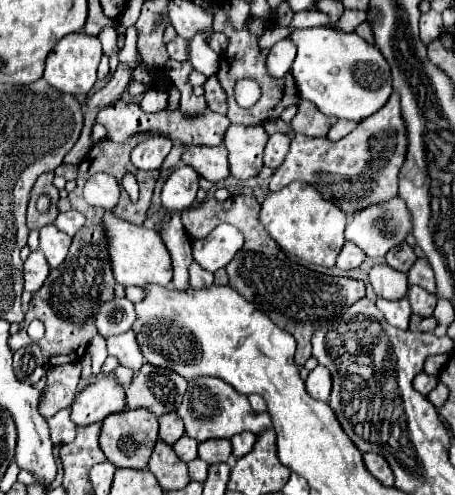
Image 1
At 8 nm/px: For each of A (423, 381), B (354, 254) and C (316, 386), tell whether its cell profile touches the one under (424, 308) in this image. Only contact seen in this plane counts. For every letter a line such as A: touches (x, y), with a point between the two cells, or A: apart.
A: apart
B: apart
C: apart

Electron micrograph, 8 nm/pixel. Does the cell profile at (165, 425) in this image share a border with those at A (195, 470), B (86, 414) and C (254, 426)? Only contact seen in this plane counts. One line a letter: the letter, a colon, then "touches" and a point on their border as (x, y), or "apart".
A: apart
B: apart
C: touches (182, 421)

